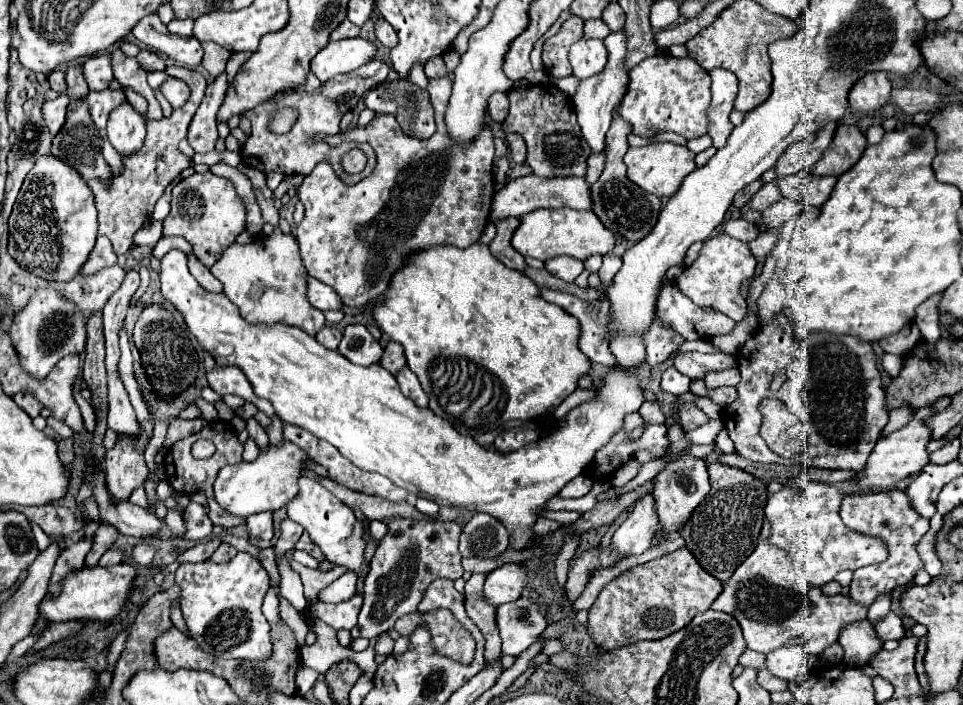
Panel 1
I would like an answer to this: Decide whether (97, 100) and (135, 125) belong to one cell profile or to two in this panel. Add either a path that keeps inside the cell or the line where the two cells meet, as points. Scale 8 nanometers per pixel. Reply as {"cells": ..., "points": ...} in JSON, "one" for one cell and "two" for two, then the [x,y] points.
{"cells":"two","points":[[104,132],[110,113],[118,105],[127,102]]}

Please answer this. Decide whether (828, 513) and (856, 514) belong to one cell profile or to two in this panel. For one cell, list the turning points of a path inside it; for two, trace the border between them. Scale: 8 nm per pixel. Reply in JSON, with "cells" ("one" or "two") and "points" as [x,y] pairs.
{"cells":"two","points":[[847,494],[843,498],[839,512],[844,525],[848,529],[862,535],[882,540],[883,544],[886,544],[888,552],[885,561],[858,569]]}

